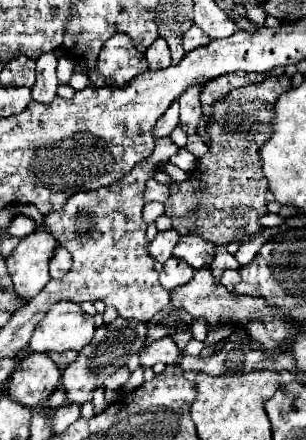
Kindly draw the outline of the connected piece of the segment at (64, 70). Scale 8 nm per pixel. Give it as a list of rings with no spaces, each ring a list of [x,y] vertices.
[[[62,56],[58,60],[57,77],[61,84],[68,84],[75,68],[75,63],[69,57]]]

